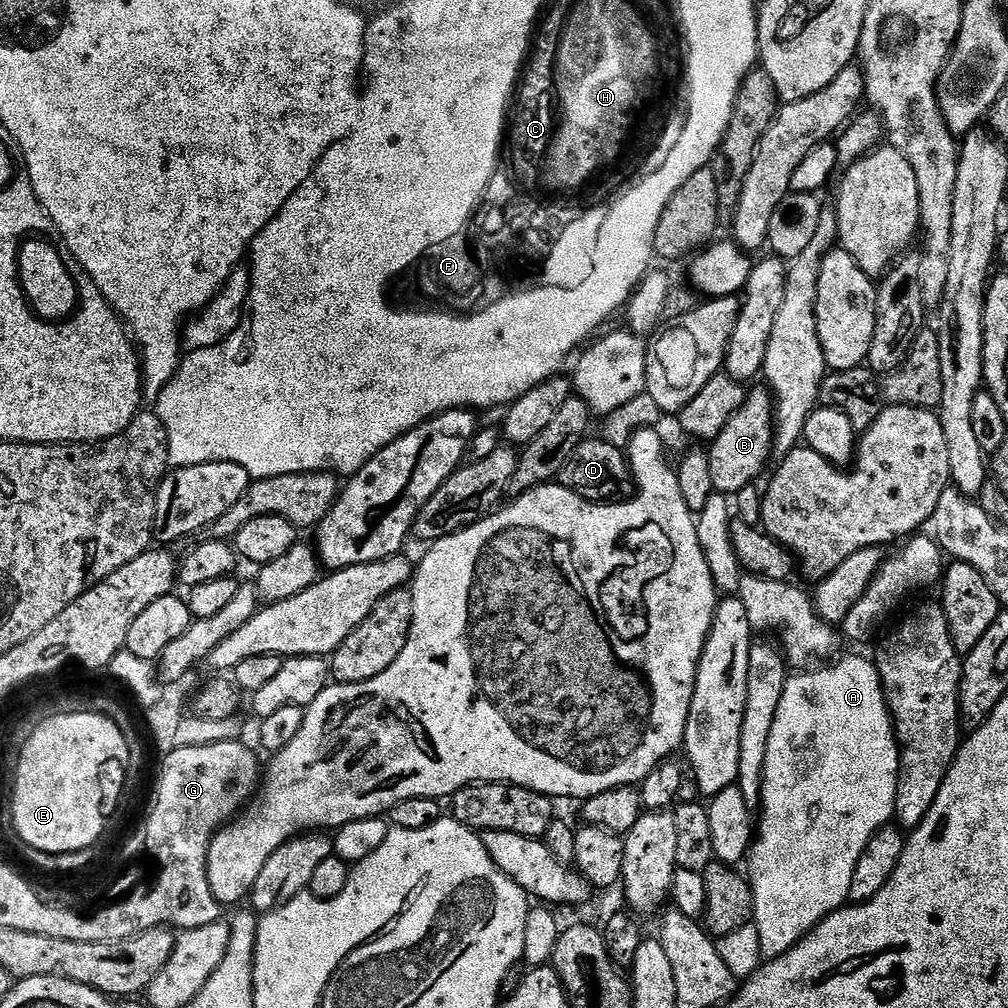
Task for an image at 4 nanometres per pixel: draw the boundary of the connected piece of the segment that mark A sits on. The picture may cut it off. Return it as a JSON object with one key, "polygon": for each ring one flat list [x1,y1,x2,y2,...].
{"polygon":[[844,656,833,659,823,666,811,670,800,670,789,675,782,692,782,700,771,727,769,745,766,746,764,776,761,782,761,798,758,807,758,835,750,847,752,860,752,920,761,939,761,954,765,961,786,954,805,934,821,924,832,912,849,903,850,882,854,879,854,866,866,850,866,842,874,838,880,828,887,828,896,815,896,791,900,785,900,745,896,743,896,729,892,726,892,714,884,697,884,683,880,681,880,672,871,659,864,656]]}

